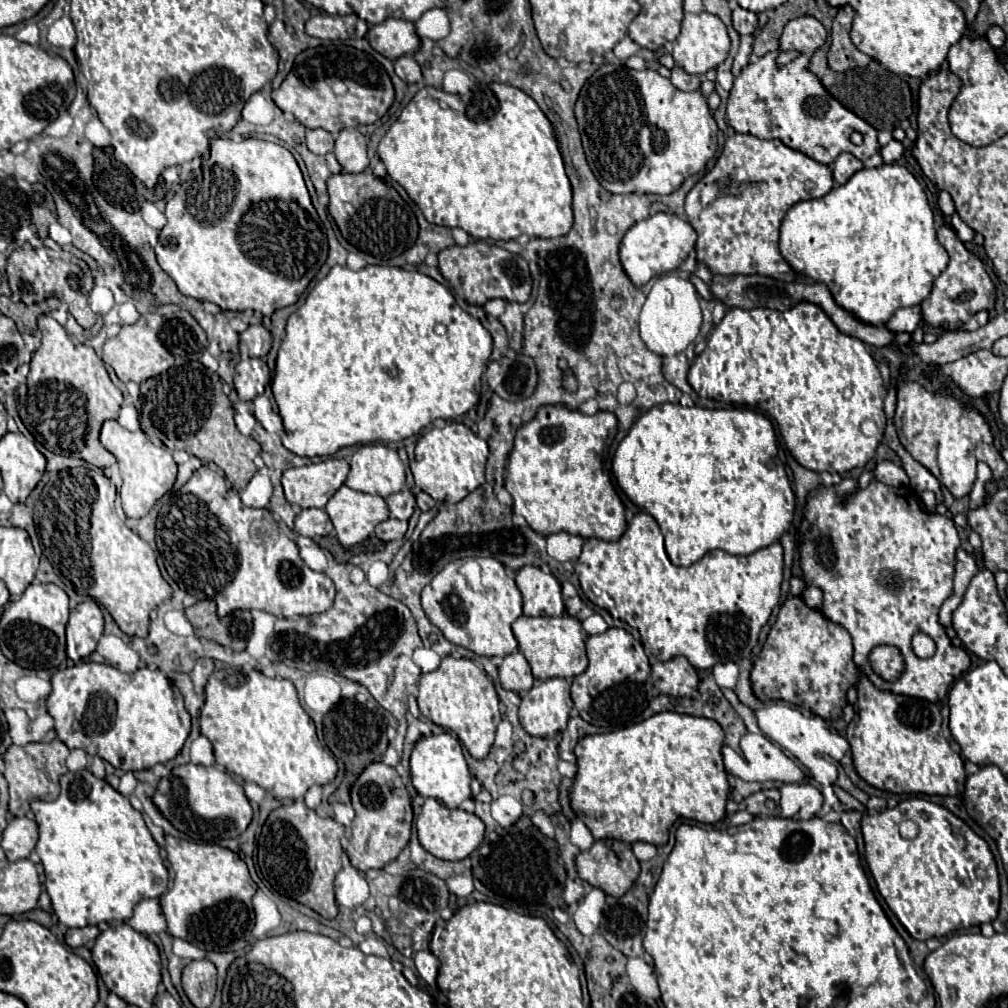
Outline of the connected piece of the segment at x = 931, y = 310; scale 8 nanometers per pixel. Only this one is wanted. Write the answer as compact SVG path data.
M941 226L937 230L939 234L939 242L943 244L943 248L949 254L949 264L947 268L937 276L937 280L933 282L931 294L923 300L921 310L923 310L923 318L931 324L931 326L941 326L941 328L949 328L949 330L957 330L963 322L967 322L975 312L979 310L991 310L995 304L995 284L989 278L983 262L969 252L963 242L957 238L953 228Z

